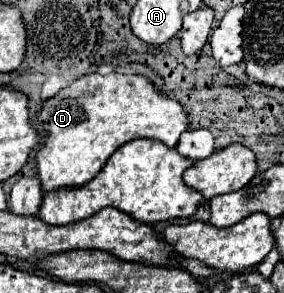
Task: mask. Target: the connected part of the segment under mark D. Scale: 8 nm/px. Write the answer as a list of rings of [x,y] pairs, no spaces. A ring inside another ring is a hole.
[[[85,74],[57,96],[45,100],[39,116],[45,134],[43,148],[37,152],[37,174],[45,192],[87,184],[123,144],[137,138],[153,138],[175,148],[181,134],[189,128],[183,106],[137,74]]]

